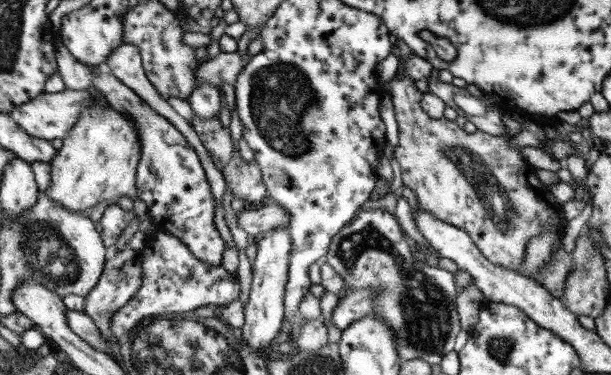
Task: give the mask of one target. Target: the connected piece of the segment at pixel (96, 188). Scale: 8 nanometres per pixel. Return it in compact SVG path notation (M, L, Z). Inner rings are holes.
M104 101L96 107L90 107L78 117L78 122L69 135L63 139L59 153L51 162L51 183L47 195L72 212L84 212L104 200L109 205L118 204L122 196L127 196L132 200L139 198L137 170L141 162L142 149L141 136L133 120L125 116L121 110L114 109Z

